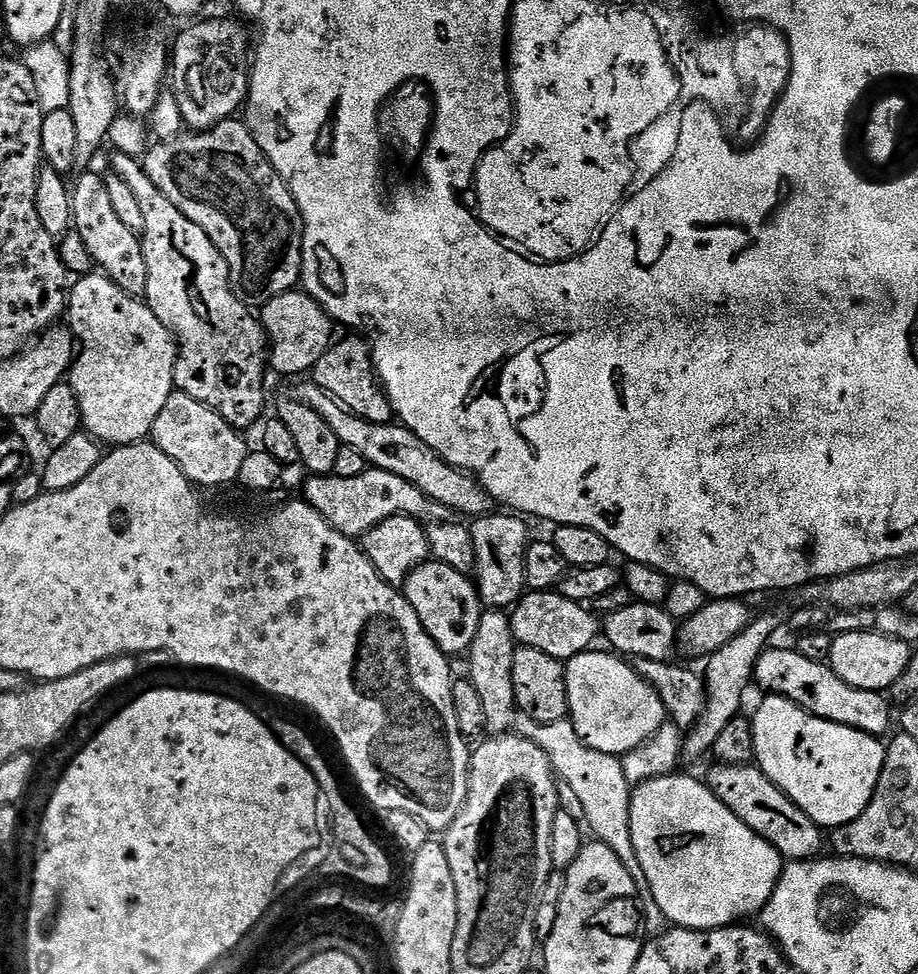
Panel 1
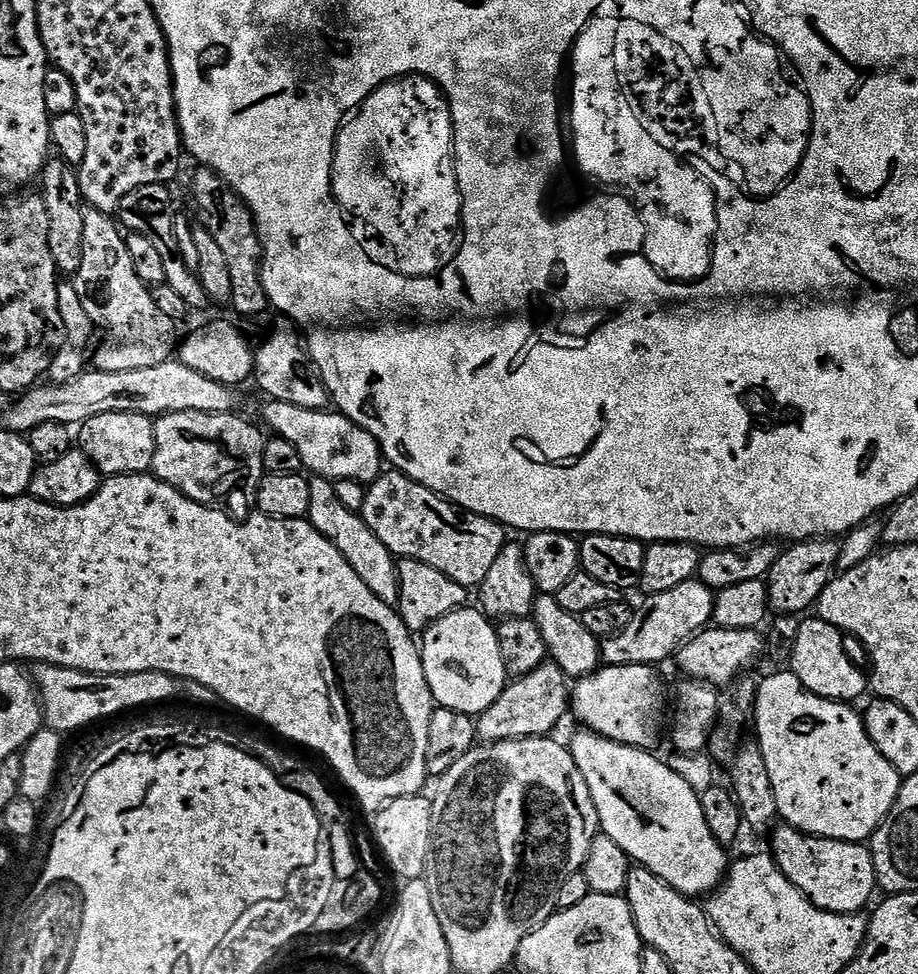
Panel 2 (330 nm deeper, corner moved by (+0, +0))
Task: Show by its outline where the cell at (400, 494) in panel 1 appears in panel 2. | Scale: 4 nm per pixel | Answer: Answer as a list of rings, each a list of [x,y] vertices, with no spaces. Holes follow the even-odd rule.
[[[381,471],[377,480],[367,485],[367,490],[362,515],[366,526],[370,526],[378,542],[382,542],[382,546],[389,548],[392,555],[397,558],[426,562],[426,566],[442,570],[442,574],[454,578],[454,582],[458,582],[463,588],[472,590],[479,586],[482,578],[486,578],[491,564],[498,559],[498,553],[502,551],[502,546],[506,542],[506,529],[503,524],[458,507],[445,496],[440,496],[434,490],[414,482],[403,472]]]

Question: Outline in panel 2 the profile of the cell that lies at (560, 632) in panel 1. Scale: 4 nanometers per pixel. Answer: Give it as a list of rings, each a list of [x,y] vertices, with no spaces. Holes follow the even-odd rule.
[[[693,578],[666,590],[666,594],[644,596],[641,608],[637,607],[630,618],[630,626],[616,636],[609,636],[601,643],[600,654],[605,665],[630,666],[651,664],[660,666],[663,660],[671,661],[680,647],[697,632],[703,632],[713,623],[712,611],[716,592],[699,579]]]

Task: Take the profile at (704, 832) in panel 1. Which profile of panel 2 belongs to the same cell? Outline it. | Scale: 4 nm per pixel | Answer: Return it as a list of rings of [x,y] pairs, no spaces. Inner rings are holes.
[[[580,730],[570,743],[570,751],[578,770],[582,770],[582,778],[586,778],[586,786],[590,786],[603,835],[614,838],[629,860],[649,868],[658,874],[658,878],[689,898],[707,897],[723,885],[730,867],[730,856],[724,853],[727,852],[725,845],[719,844],[714,834],[710,834],[706,814],[702,814],[700,793],[692,789],[690,782],[678,778],[667,762],[652,756],[656,754],[651,751],[607,740],[596,732]]]

